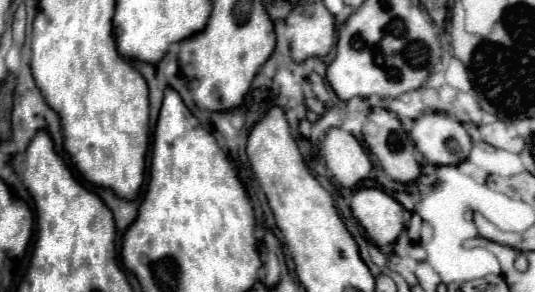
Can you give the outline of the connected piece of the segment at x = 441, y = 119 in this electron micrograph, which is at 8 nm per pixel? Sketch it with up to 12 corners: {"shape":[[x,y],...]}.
{"shape":[[424,114],[410,132],[432,164],[460,164],[470,154],[464,126]]}

